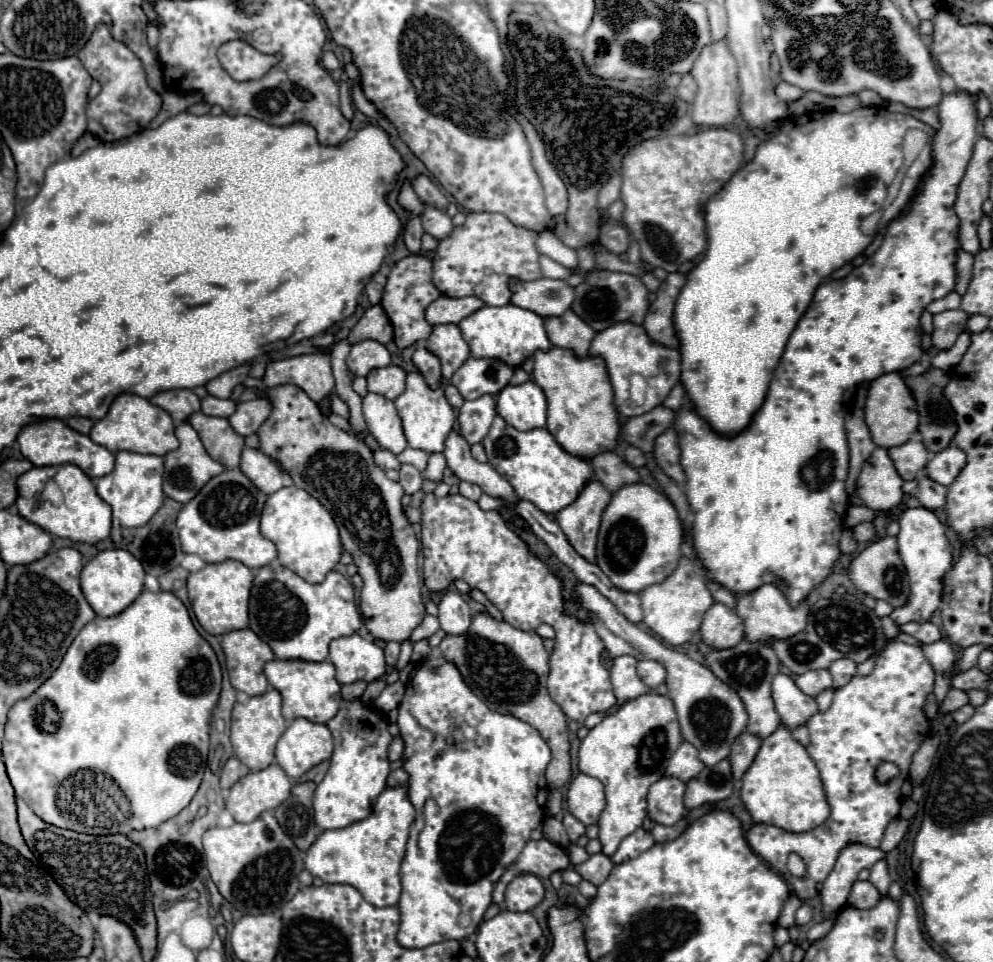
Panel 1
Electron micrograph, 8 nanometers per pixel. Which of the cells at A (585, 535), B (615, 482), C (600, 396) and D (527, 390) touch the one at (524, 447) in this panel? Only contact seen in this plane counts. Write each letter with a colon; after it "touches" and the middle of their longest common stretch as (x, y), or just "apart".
A: touches (575, 498)
B: touches (592, 468)
C: touches (563, 448)
D: touches (515, 427)

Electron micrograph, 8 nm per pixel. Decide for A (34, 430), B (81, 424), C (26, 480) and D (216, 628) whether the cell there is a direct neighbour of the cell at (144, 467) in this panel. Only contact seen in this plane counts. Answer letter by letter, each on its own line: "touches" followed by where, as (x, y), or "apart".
A: touches (110, 471)
B: apart
C: touches (103, 500)
D: apart

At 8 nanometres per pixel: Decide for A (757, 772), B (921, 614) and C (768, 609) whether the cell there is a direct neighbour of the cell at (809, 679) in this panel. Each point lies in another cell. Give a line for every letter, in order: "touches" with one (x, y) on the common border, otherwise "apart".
A: apart
B: apart
C: apart

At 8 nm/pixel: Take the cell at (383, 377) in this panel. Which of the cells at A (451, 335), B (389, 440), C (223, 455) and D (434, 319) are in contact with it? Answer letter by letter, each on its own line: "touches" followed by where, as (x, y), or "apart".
A: apart
B: touches (381, 395)
C: apart
D: apart

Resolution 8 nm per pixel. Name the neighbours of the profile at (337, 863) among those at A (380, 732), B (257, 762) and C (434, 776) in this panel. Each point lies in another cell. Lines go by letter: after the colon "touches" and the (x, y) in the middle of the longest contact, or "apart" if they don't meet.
A: touches (360, 819)
B: apart
C: touches (406, 842)

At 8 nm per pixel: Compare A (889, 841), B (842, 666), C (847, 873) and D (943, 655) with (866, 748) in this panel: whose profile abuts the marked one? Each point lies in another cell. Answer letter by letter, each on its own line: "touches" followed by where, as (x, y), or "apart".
A: touches (885, 830)
B: touches (845, 684)
C: touches (843, 848)
D: touches (927, 659)

